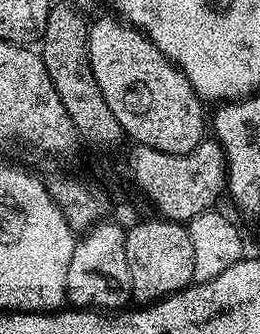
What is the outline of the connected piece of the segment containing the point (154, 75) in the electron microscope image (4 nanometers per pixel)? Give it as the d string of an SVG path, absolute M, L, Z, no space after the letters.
M110 16L100 17L88 28L90 65L100 86L100 94L104 94L104 102L108 102L112 114L116 114L116 122L120 122L123 133L129 139L131 136L131 141L168 154L188 154L208 132L207 117L206 120L202 117L203 101L194 93L183 72L143 32L138 31L132 24Z

